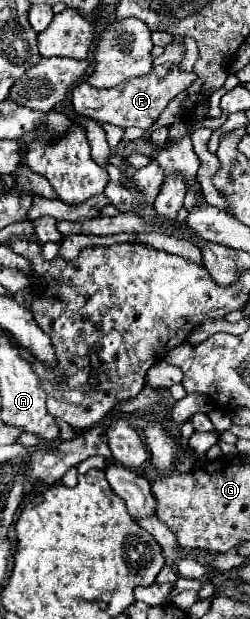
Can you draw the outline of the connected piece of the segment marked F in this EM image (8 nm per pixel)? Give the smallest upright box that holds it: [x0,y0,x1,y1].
[72,62,196,130]

